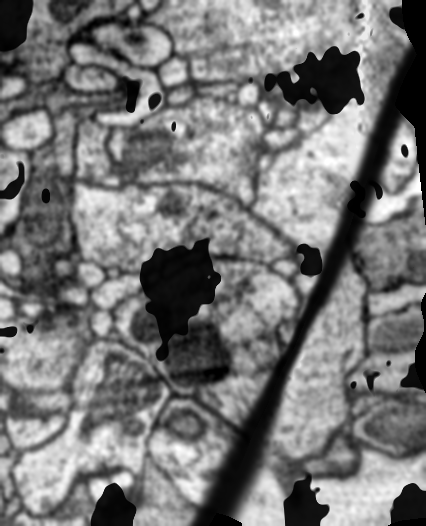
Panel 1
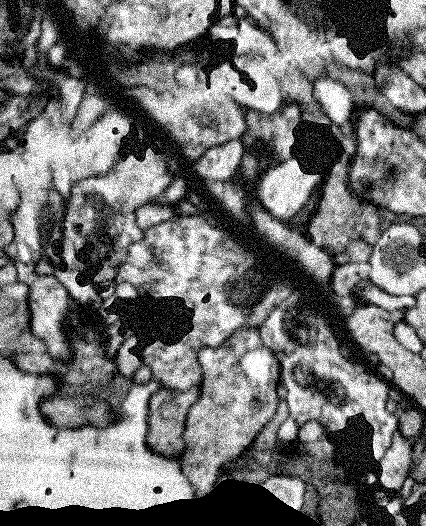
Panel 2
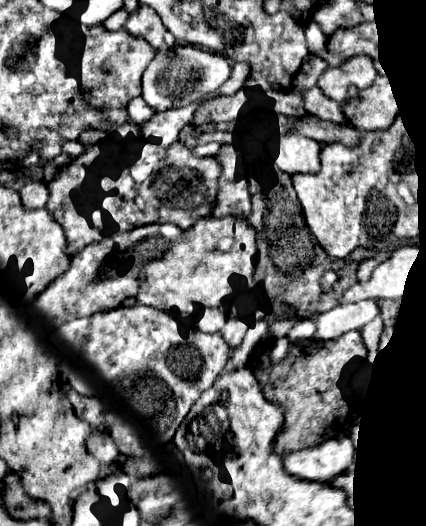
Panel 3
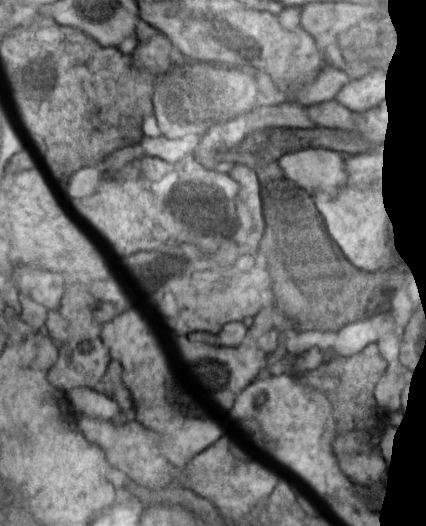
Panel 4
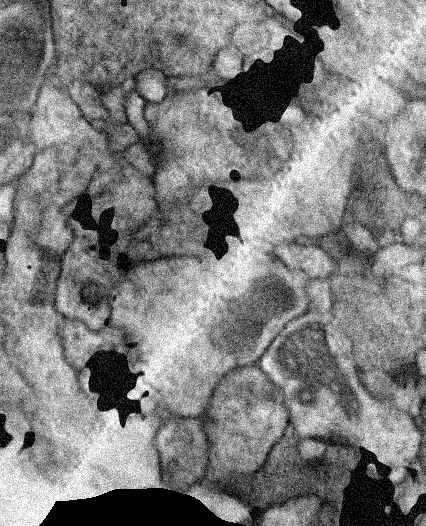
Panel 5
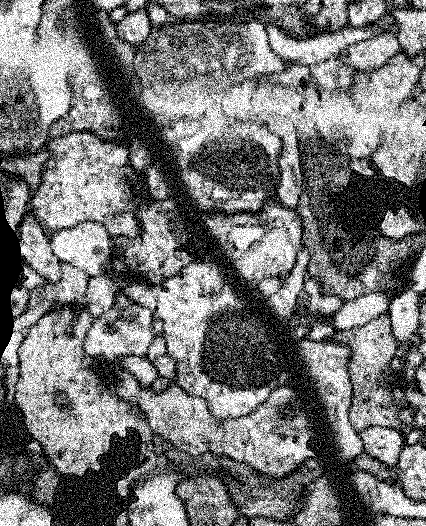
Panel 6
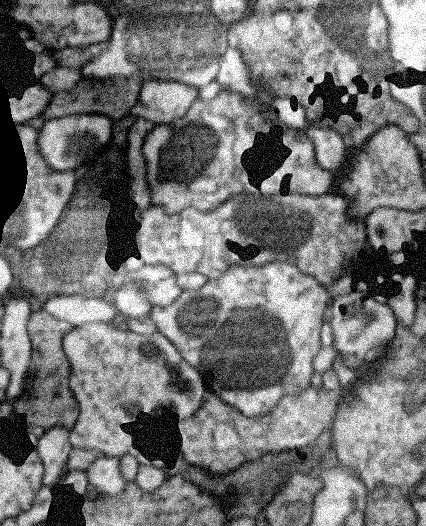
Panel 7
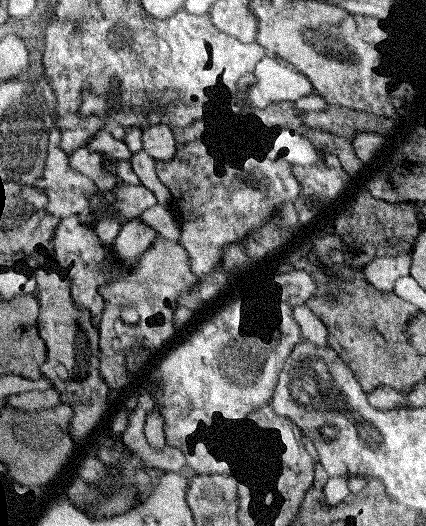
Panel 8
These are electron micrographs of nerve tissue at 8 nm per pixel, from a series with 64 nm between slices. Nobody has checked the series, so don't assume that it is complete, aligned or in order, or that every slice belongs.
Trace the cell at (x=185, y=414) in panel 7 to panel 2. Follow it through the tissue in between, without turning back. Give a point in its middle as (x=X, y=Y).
(x=351, y=404)

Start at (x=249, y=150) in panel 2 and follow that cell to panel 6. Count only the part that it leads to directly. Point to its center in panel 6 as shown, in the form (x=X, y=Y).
(x=290, y=188)

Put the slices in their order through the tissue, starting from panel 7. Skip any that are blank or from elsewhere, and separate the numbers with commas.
7, 6, 4, 3, 1, 5, 8, 2

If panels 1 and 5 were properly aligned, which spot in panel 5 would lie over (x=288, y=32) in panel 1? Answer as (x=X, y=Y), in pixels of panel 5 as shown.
(x=110, y=30)

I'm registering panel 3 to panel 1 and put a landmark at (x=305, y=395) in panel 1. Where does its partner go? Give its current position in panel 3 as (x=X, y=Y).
(x=49, y=428)

